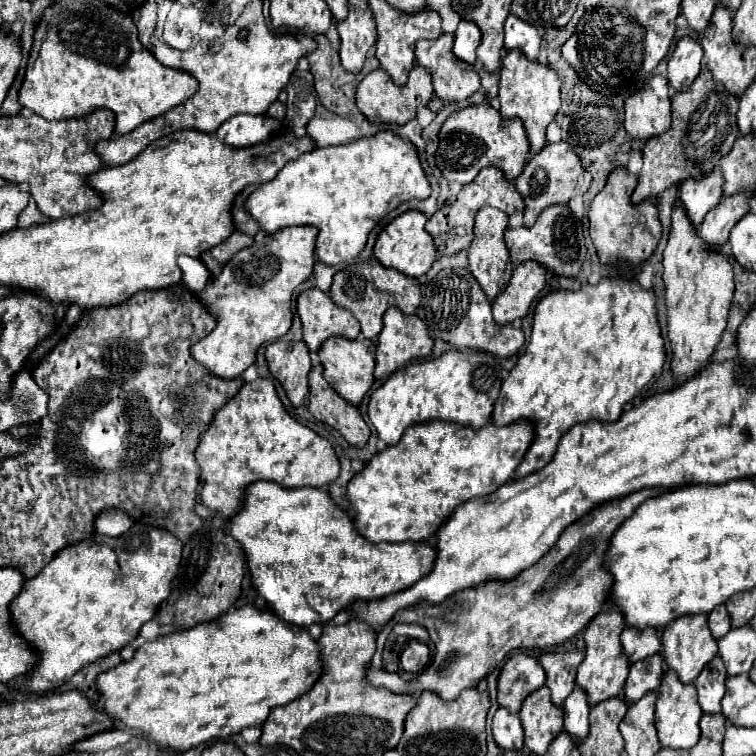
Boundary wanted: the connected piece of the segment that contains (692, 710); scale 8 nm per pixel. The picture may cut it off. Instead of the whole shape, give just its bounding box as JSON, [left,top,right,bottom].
[655,669,703,749]

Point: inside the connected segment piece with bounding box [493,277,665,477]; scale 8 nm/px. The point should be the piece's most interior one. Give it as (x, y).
(591, 351)

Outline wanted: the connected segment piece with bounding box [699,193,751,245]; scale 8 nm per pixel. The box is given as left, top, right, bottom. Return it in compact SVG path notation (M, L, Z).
M735 193L735 197L723 197L699 225L699 235L703 241L709 245L725 245L729 241L731 227L745 213L749 213L749 199L751 197L743 197L743 193Z

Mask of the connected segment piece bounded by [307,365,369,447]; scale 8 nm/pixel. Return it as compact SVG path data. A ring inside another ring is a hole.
M317 365L309 373L309 413L321 423L337 429L347 443L363 447L369 439L369 427L365 425L359 409L339 397L323 379L323 367Z

